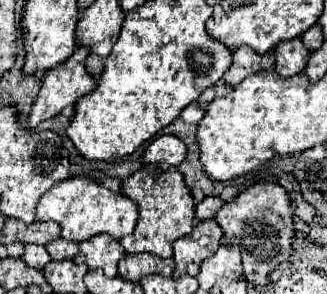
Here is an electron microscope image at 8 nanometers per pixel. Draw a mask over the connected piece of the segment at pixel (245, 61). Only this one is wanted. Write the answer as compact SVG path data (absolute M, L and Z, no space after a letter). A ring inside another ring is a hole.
M243 45L241 49L233 51L233 65L225 71L223 83L225 85L239 85L245 77L259 73L259 71L271 71L275 67L275 55L265 53L257 55L251 47Z

